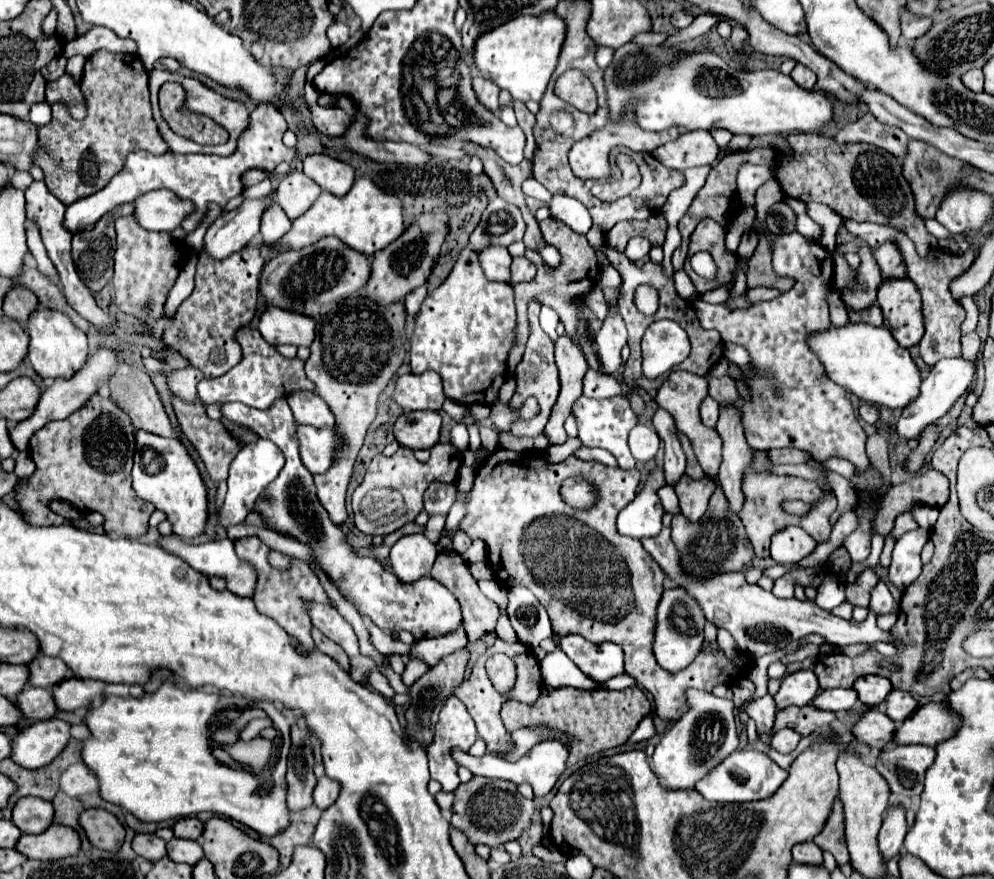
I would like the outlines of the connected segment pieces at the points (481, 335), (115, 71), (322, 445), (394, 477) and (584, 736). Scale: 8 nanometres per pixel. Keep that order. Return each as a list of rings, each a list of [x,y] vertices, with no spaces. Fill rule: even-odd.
[[[464,249],[448,275],[446,283],[434,289],[422,303],[416,315],[416,329],[410,339],[410,367],[412,373],[428,369],[442,377],[444,393],[458,403],[486,403],[490,405],[492,421],[498,431],[510,431],[516,419],[528,419],[539,413],[536,399],[530,397],[520,411],[510,411],[498,401],[498,383],[494,377],[506,371],[506,357],[514,341],[516,309],[514,291],[510,283],[492,283],[482,273],[478,255]]]
[[[96,51],[86,59],[80,89],[86,97],[88,115],[76,121],[64,105],[52,105],[52,119],[38,133],[44,151],[36,157],[38,167],[42,167],[44,181],[52,195],[66,205],[106,187],[122,169],[130,151],[146,149],[160,155],[168,149],[152,117],[148,73],[138,55]]]
[[[298,425],[300,457],[310,473],[324,473],[338,447],[338,435],[334,429],[314,429],[308,425]]]
[[[438,443],[432,447],[432,455],[428,463],[420,463],[414,453],[406,447],[400,447],[392,457],[376,455],[364,475],[364,481],[352,495],[352,509],[356,527],[366,535],[388,535],[412,523],[418,513],[424,509],[422,495],[428,489],[428,483],[454,483],[458,477],[458,469],[462,463],[460,451],[456,451],[450,443]]]
[[[636,685],[622,691],[608,691],[608,689],[582,691],[574,687],[560,687],[548,695],[540,695],[540,699],[534,705],[524,705],[520,701],[508,699],[504,701],[500,717],[508,731],[532,725],[548,725],[578,737],[578,741],[574,741],[568,747],[570,751],[568,765],[574,765],[584,757],[622,745],[630,737],[630,733],[638,727],[640,719],[646,717],[648,713],[650,713],[650,701]]]

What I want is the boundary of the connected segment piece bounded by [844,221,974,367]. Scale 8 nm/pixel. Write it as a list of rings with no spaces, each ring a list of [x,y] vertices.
[[[844,221],[844,225],[848,227],[848,231],[852,235],[860,237],[872,249],[880,247],[886,241],[892,241],[892,243],[898,245],[898,249],[902,253],[902,259],[906,263],[906,275],[908,275],[908,279],[914,281],[914,285],[918,287],[918,291],[922,295],[922,313],[924,313],[926,333],[924,333],[924,337],[918,345],[920,345],[920,357],[924,359],[924,363],[928,363],[932,367],[941,358],[961,356],[960,326],[964,321],[964,317],[966,317],[966,311],[956,299],[953,299],[948,288],[952,283],[952,279],[960,277],[964,271],[970,269],[970,265],[974,261],[972,251],[966,251],[962,255],[952,255],[952,253],[946,253],[942,249],[932,249],[932,251],[928,251],[926,257],[922,257],[912,247],[912,241],[902,231],[896,231],[894,227],[878,225],[878,223],[858,223],[858,221]]]

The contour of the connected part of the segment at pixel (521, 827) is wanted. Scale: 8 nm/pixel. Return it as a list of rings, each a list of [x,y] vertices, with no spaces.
[[[474,775],[468,783],[462,783],[454,791],[456,799],[452,805],[452,819],[450,825],[462,831],[472,845],[488,845],[498,847],[508,841],[520,839],[520,835],[530,829],[532,817],[536,813],[534,801],[518,795],[518,785],[508,783],[502,779],[484,779]]]

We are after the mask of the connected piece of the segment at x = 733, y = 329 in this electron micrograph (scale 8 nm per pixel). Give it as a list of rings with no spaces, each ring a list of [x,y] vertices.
[[[754,221],[752,229],[760,231],[768,239],[770,249],[772,249],[772,269],[776,271],[776,275],[794,279],[794,287],[788,293],[780,295],[778,299],[751,304],[744,309],[733,310],[724,304],[704,303],[702,299],[694,303],[696,315],[704,329],[714,327],[722,335],[722,339],[742,345],[750,353],[752,367],[748,373],[742,371],[742,381],[750,387],[750,399],[744,399],[738,393],[736,381],[732,377],[716,379],[716,377],[706,375],[708,385],[710,385],[710,397],[716,399],[720,407],[734,405],[740,411],[744,435],[752,449],[798,447],[798,449],[808,451],[816,461],[826,461],[830,457],[844,457],[844,459],[852,461],[860,473],[866,473],[870,469],[870,459],[864,449],[866,433],[858,425],[858,419],[854,415],[846,389],[832,383],[832,379],[828,379],[824,365],[820,365],[820,359],[808,347],[810,335],[824,333],[826,329],[830,329],[828,289],[830,289],[832,277],[834,277],[834,259],[820,243],[812,243],[810,239],[804,239],[798,231],[792,231],[788,235],[772,235],[772,231],[768,231],[768,225],[760,223],[760,221]]]

